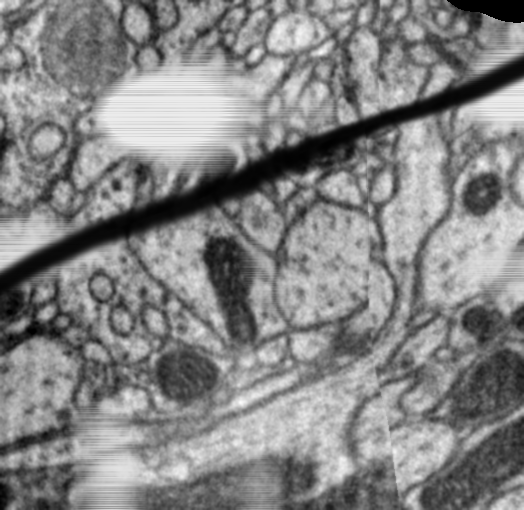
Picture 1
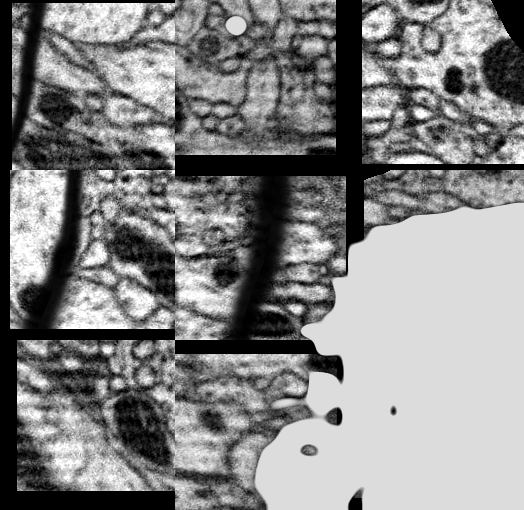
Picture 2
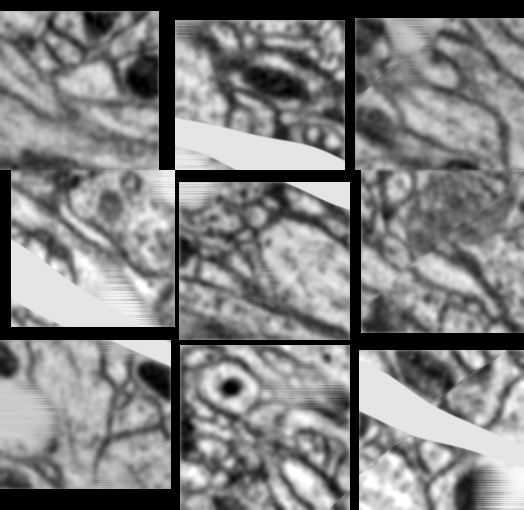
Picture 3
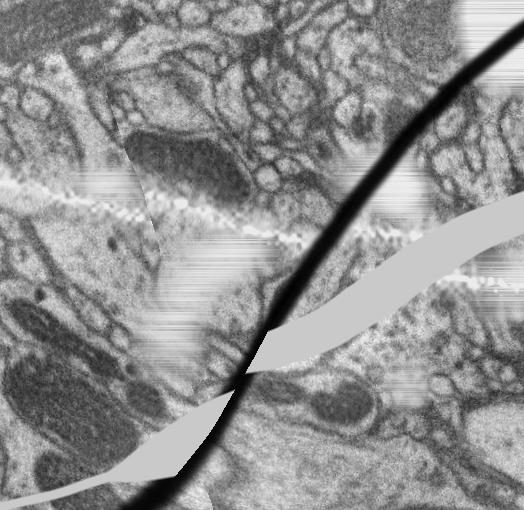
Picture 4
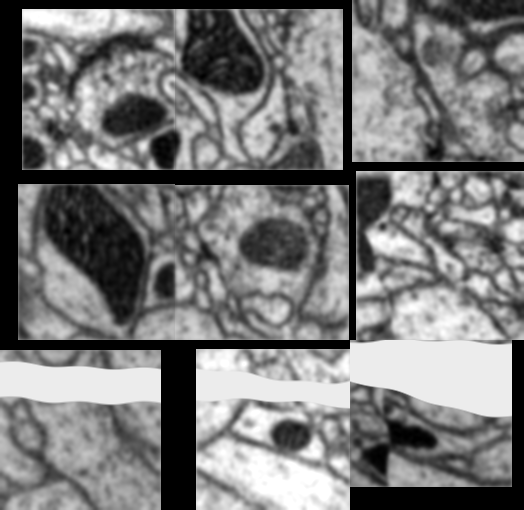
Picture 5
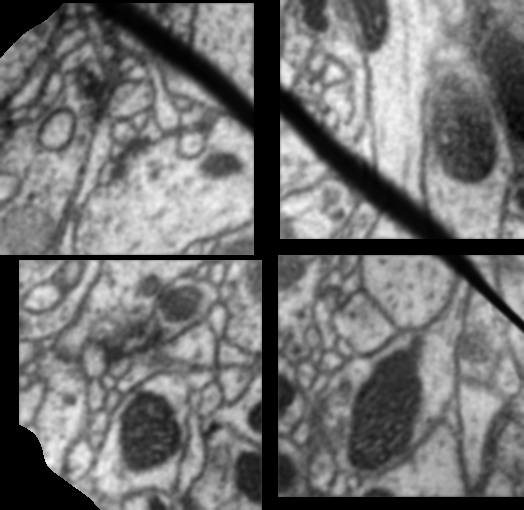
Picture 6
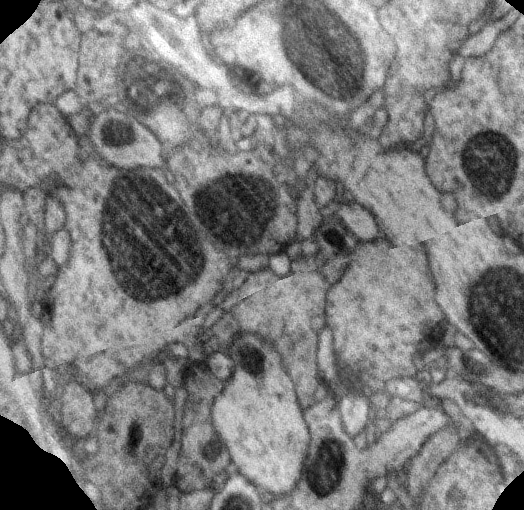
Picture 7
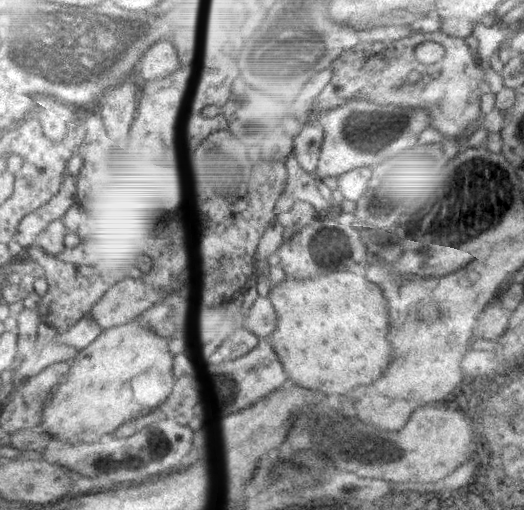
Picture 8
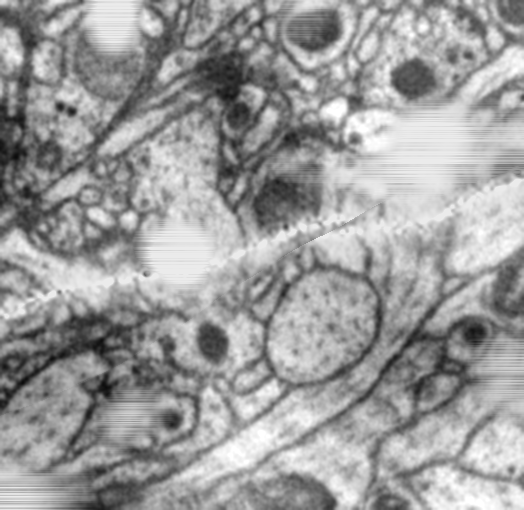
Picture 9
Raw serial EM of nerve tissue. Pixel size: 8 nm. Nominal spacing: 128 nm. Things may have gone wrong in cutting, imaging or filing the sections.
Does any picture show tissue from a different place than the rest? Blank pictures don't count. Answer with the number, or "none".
7

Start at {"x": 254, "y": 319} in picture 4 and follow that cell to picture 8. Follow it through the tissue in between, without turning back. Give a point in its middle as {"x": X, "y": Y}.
{"x": 327, "y": 336}

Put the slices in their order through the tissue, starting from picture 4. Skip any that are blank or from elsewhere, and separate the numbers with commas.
4, 2, 1, 3, 9, 6, 5, 8

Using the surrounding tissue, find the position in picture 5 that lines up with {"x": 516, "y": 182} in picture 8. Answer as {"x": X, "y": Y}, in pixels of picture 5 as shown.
{"x": 34, "y": 200}

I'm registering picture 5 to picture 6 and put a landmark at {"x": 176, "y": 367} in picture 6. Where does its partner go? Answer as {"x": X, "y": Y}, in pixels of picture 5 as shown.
{"x": 256, "y": 115}

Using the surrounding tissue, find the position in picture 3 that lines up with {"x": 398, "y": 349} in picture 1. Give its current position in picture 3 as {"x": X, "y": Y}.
{"x": 482, "y": 28}

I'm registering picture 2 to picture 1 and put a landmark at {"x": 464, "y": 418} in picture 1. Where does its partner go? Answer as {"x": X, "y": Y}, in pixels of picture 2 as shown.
{"x": 50, "y": 167}

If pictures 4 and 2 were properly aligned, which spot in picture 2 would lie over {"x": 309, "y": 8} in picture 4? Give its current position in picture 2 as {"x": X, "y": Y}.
{"x": 409, "y": 80}

